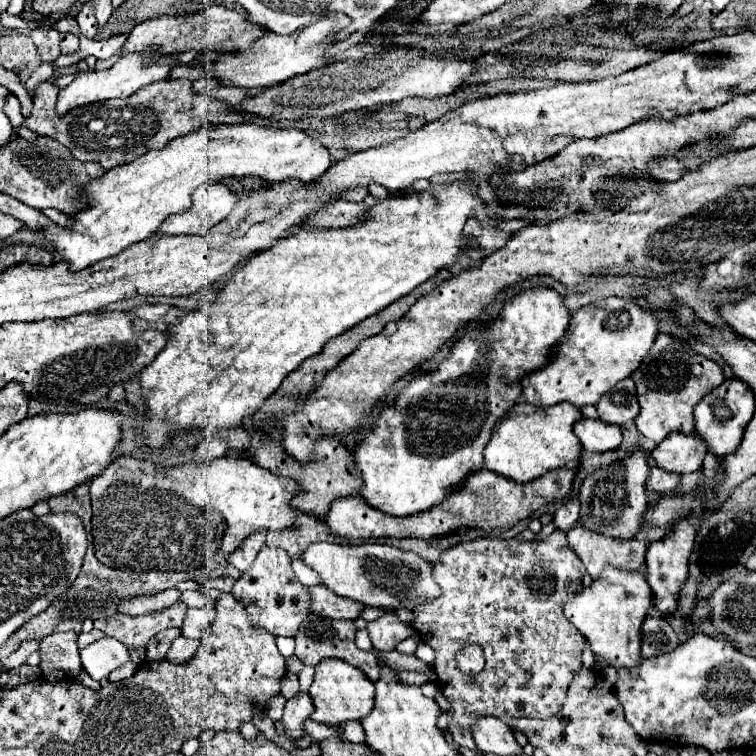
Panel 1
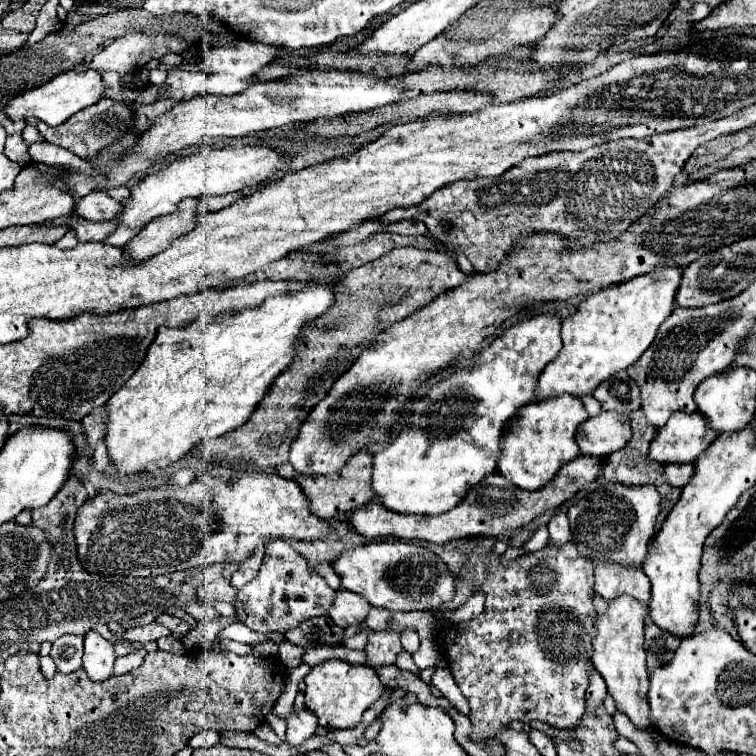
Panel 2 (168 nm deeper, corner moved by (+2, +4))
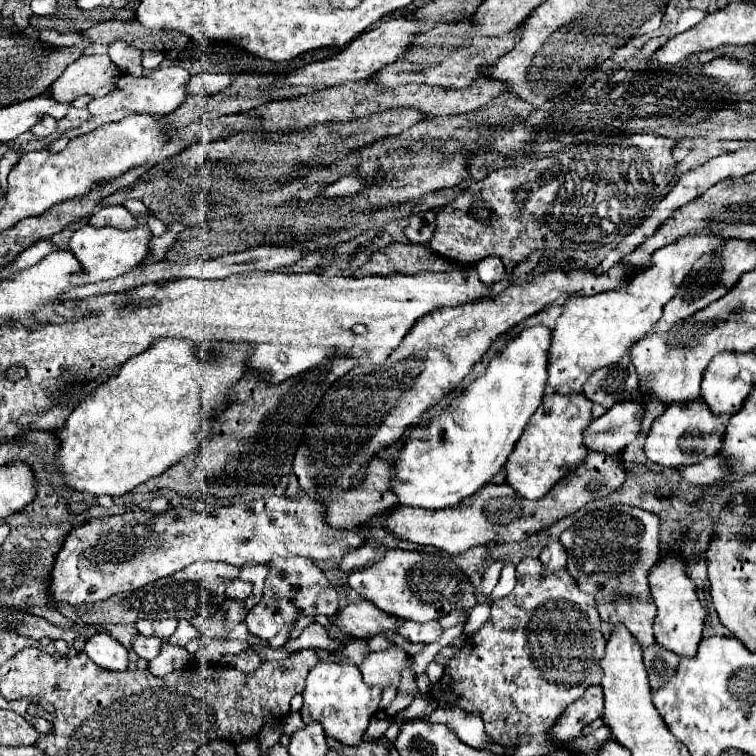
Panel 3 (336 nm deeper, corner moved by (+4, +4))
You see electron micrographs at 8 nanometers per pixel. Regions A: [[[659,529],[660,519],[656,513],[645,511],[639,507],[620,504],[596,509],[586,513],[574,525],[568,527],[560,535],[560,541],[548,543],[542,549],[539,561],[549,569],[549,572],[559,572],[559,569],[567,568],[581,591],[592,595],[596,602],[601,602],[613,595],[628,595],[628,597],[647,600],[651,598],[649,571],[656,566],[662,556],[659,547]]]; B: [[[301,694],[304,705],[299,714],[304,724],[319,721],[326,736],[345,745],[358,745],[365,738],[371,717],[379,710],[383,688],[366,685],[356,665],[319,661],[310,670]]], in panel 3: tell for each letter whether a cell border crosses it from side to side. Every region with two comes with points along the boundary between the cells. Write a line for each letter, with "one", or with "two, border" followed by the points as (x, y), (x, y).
A: two, border (560, 541), (566, 553), (567, 567)
B: one

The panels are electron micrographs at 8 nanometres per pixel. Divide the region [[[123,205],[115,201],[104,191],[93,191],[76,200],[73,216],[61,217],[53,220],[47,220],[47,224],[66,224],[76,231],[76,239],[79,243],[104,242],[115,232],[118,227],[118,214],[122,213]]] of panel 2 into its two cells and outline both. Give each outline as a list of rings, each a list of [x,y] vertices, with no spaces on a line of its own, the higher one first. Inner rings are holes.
[[[93,191],[76,200],[74,214],[88,221],[101,222],[117,220],[123,205],[104,191]]]
[[[76,214],[47,220],[47,224],[66,224],[76,231],[76,239],[79,243],[104,242],[115,232],[118,227],[117,220],[93,222],[83,219]]]

